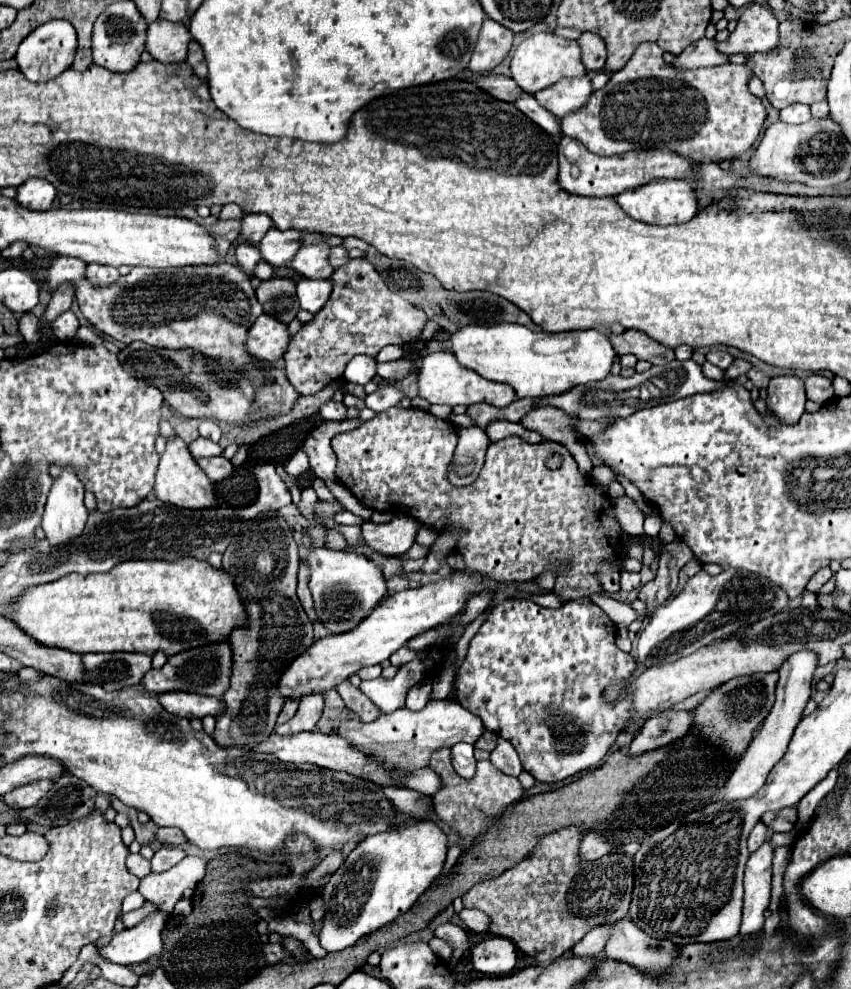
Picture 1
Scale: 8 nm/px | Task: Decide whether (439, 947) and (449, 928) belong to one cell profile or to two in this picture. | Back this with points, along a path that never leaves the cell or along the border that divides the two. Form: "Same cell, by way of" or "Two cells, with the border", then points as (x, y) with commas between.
Two cells, with the border (435, 936), (438, 939), (441, 939), (442, 941), (449, 943), (449, 946), (452, 947), (452, 956), (450, 957), (449, 962)

